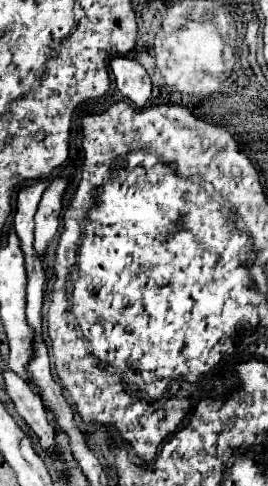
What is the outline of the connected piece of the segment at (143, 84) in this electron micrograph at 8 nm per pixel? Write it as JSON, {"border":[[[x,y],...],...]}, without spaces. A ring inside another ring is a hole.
{"border":[[[115,58],[111,60],[111,72],[119,92],[137,108],[145,106],[151,98],[151,78],[137,60]]]}

